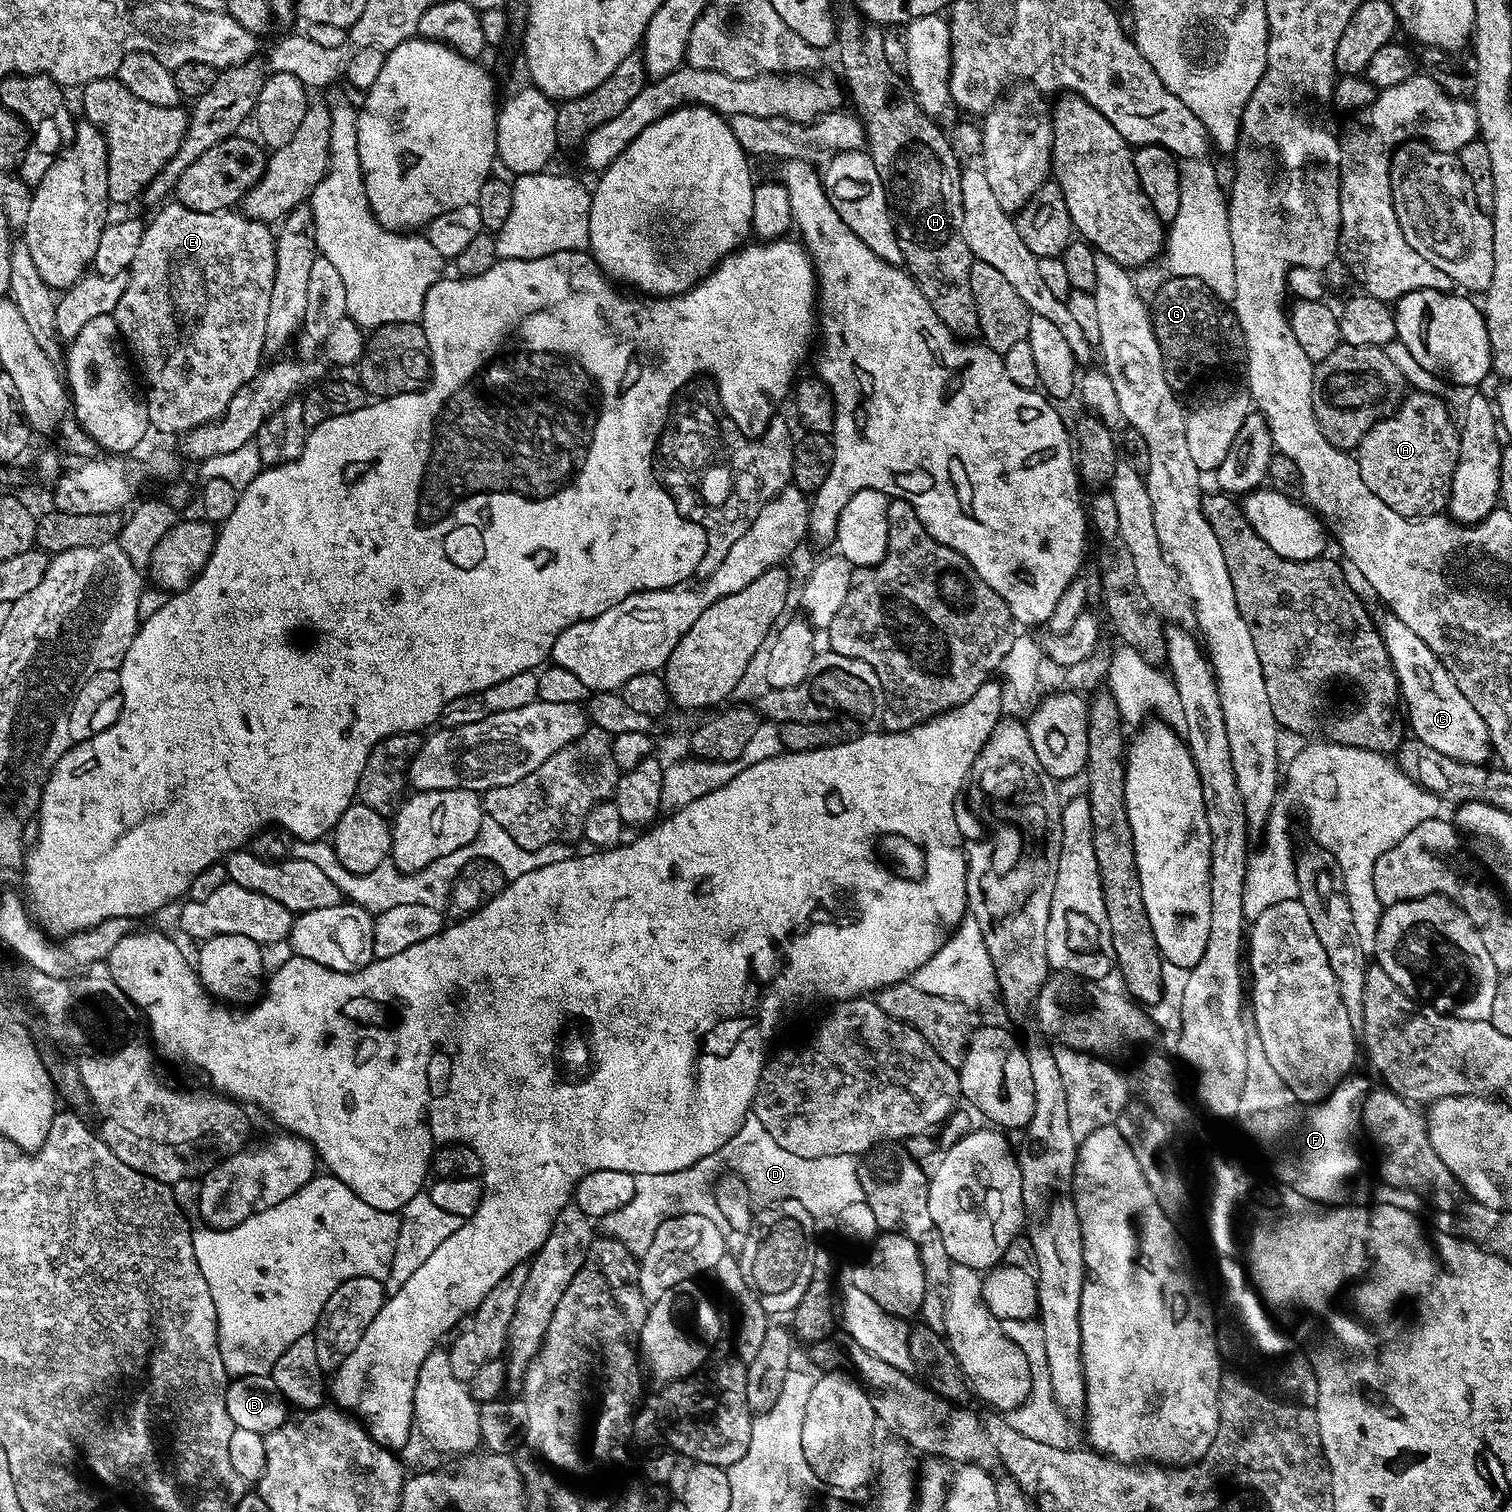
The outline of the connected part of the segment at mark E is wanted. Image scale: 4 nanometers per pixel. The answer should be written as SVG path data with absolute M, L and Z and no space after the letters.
M175 202L168 203L159 209L161 212L152 221L147 221L142 242L138 242L136 261L130 265L130 271L127 273L128 285L122 298L118 298L114 315L123 343L130 349L132 356L136 355L136 360L140 363L140 372L148 383L146 401L151 427L155 431L183 434L197 428L199 424L219 418L230 406L230 398L234 398L234 394L238 394L238 390L242 390L242 386L246 386L246 382L250 382L250 378L254 378L254 374L262 367L260 359L265 359L266 356L266 316L270 309L271 287L274 286L276 236L273 229L268 229L271 227L265 221L251 220L240 210L199 212Z

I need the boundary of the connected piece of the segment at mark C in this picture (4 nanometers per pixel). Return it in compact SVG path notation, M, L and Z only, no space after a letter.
M1385 611L1383 615L1380 635L1392 660L1392 669L1396 671L1411 735L1459 764L1488 764L1493 755L1492 741L1478 710L1470 706L1466 694L1458 690L1454 678L1450 678L1446 666L1442 666L1439 656L1432 653L1430 646L1426 646L1426 642L1422 642L1422 638L1418 638L1418 634L1414 634L1414 630L1410 630L1410 626L1393 612Z

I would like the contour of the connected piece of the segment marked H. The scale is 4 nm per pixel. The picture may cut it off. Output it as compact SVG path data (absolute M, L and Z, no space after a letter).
M852 6L842 9L841 12L839 9L835 25L834 49L836 48L837 54L840 55L840 64L844 67L843 83L846 85L847 95L849 92L853 102L856 103L855 114L867 128L866 150L874 158L874 166L878 166L882 186L888 195L892 222L896 225L898 246L902 250L904 259L903 267L918 286L918 290L922 290L926 302L934 306L934 314L942 318L942 322L953 336L979 337L978 310L974 306L974 293L970 291L970 266L974 257L970 246L966 246L963 230L961 157L952 147L949 137L947 135L944 137L944 132L940 129L943 127L920 109L920 103L902 83L901 76L890 70L883 45L884 28L873 24L863 12Z

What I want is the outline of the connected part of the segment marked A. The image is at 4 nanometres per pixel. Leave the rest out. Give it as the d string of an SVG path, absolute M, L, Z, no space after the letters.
M1409 391L1400 402L1400 407L1390 416L1378 421L1360 439L1354 459L1362 474L1362 482L1370 486L1370 494L1382 498L1390 510L1409 518L1423 518L1443 513L1448 507L1448 495L1454 478L1456 463L1460 457L1460 433L1457 421L1452 420L1448 408L1432 392Z

